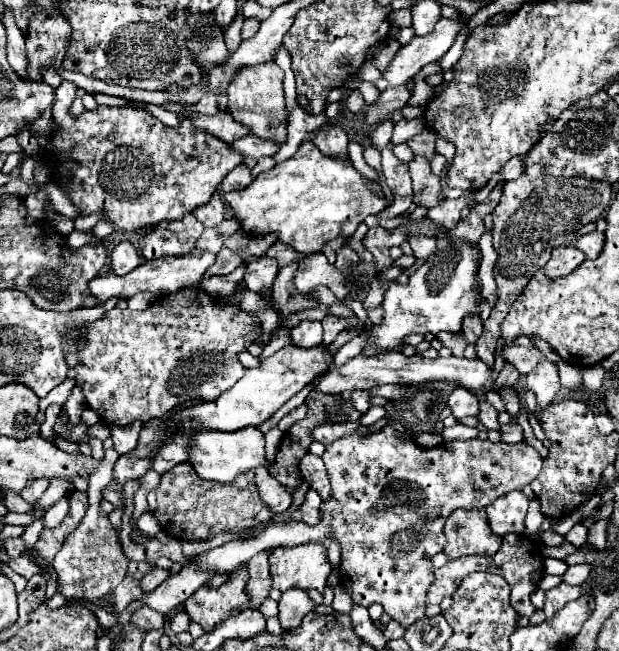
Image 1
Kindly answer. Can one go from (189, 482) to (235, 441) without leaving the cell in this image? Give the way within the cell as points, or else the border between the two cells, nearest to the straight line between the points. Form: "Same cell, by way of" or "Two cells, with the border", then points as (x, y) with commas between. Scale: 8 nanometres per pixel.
Two cells, with the border (187, 462), (194, 467), (196, 474), (198, 474), (200, 478), (203, 478), (204, 480), (210, 482), (217, 482), (219, 485), (228, 485)

